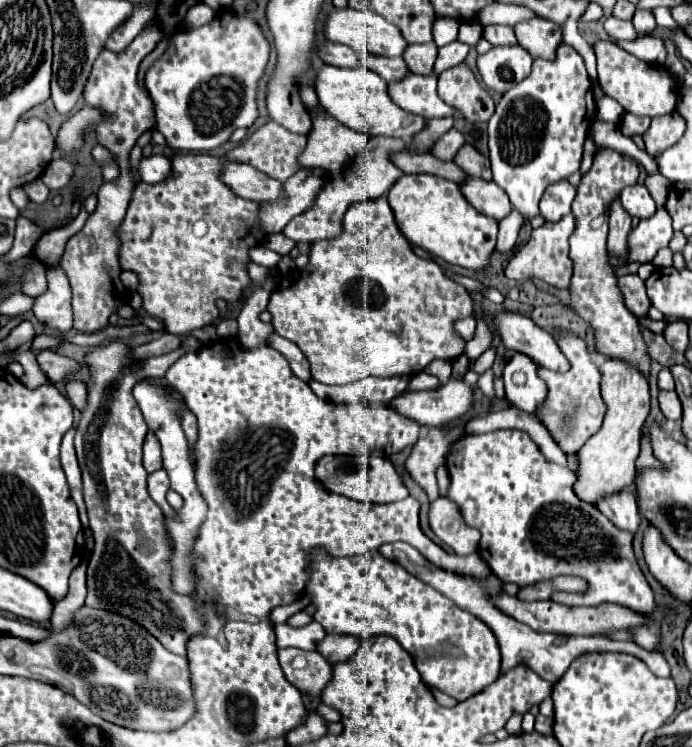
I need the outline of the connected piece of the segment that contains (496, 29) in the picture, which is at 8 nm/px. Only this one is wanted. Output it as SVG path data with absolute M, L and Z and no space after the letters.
M504 24L482 26L482 38L486 38L492 46L516 46L518 44L512 26L504 26Z

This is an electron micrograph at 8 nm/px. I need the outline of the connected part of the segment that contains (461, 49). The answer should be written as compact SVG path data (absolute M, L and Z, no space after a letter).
M456 40L456 42L450 42L450 44L444 46L444 48L440 48L440 50L438 50L436 64L434 64L434 74L438 76L438 74L442 74L444 70L460 64L460 62L466 58L468 50L470 50L470 46L458 42L458 40Z

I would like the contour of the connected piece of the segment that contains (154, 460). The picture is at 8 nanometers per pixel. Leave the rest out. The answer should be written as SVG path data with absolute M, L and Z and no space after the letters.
M148 432L146 442L143 444L142 457L142 464L148 474L162 468L162 456L160 454L162 452L160 452L160 446L158 446L158 438L154 438L154 432Z

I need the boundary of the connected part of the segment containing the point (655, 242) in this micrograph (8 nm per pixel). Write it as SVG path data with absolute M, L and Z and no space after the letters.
M658 210L654 216L640 220L628 236L628 260L652 262L660 248L666 248L672 240L672 222L666 210Z

